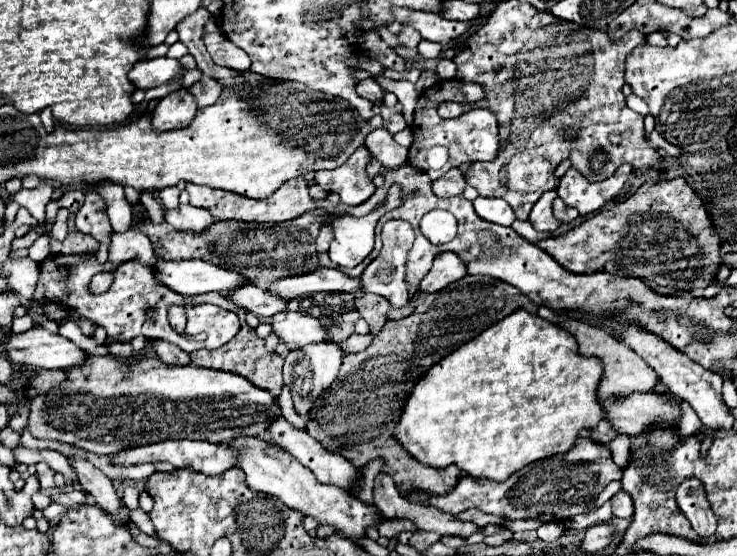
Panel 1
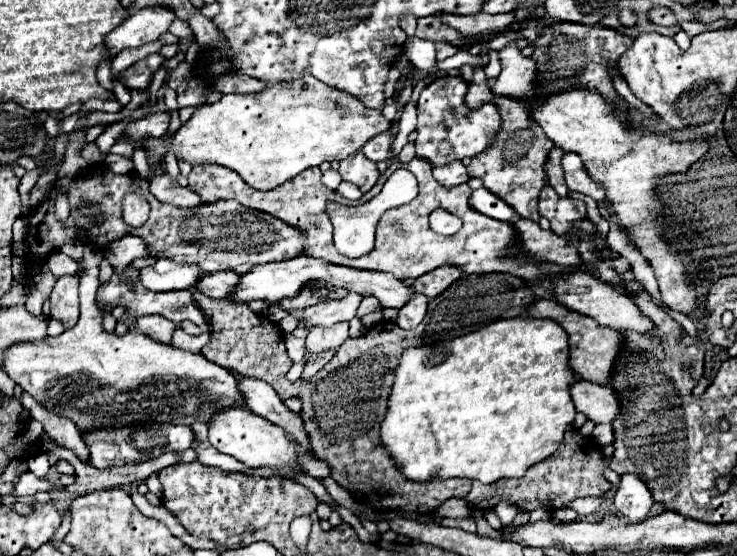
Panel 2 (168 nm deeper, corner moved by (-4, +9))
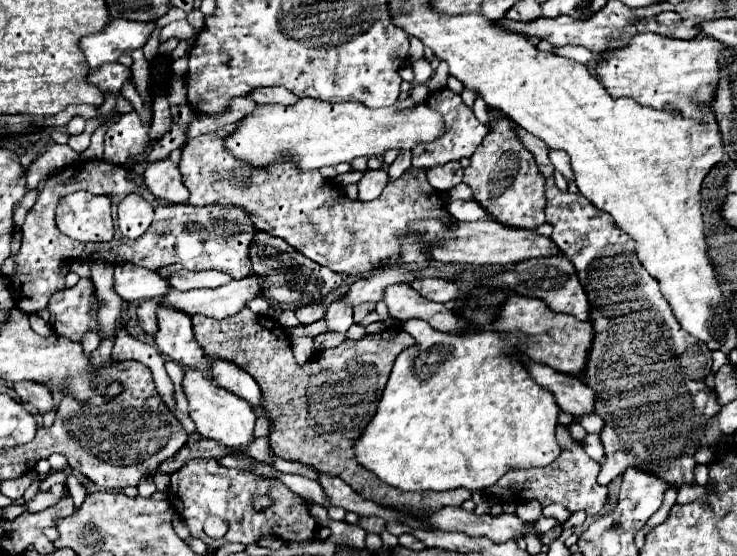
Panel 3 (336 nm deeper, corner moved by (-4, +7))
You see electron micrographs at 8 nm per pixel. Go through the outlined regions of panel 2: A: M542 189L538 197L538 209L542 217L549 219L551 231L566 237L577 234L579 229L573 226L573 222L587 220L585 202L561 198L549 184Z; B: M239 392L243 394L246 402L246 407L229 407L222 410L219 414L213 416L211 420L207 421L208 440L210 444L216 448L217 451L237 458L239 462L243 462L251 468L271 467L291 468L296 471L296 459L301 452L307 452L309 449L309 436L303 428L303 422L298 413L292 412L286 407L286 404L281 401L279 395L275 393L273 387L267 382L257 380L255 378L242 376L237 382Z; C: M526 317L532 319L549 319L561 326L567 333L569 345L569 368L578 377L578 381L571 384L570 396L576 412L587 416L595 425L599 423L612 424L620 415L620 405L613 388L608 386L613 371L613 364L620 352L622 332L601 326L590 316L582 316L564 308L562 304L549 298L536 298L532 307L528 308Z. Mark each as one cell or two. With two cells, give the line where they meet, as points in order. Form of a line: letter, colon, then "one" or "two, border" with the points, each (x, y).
A: one
B: two, border (246, 407), (278, 425), (296, 442), (301, 451)
C: two, border (578, 379), (583, 378), (607, 385)

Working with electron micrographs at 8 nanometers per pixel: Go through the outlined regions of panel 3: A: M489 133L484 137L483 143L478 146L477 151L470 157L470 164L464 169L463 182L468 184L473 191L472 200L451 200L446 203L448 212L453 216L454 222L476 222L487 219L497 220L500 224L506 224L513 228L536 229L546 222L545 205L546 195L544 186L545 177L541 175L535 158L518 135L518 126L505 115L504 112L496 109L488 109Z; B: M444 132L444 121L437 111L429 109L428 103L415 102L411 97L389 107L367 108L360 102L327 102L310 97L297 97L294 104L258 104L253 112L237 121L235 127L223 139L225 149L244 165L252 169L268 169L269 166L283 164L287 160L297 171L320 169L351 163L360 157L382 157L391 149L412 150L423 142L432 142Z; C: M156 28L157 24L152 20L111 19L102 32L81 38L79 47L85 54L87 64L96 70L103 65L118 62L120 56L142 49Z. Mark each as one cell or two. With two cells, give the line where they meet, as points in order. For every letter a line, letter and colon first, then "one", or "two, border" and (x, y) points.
A: two, border (473, 199), (478, 201), (492, 218)
B: one
C: one

